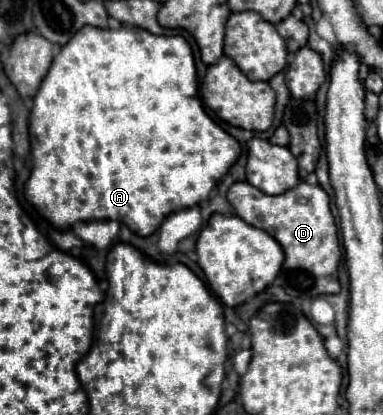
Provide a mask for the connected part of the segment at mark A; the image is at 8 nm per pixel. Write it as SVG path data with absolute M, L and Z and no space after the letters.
M84 26L78 34L74 34L74 38L66 46L62 46L46 78L42 80L38 94L34 96L34 106L30 114L30 144L32 144L32 174L26 182L26 200L56 230L68 230L78 222L116 220L126 224L138 236L152 236L160 228L166 216L206 202L216 182L230 170L230 166L240 156L240 144L228 132L224 132L202 108L190 44L182 36L154 36L142 28L128 28L128 26L120 26L118 30Z

